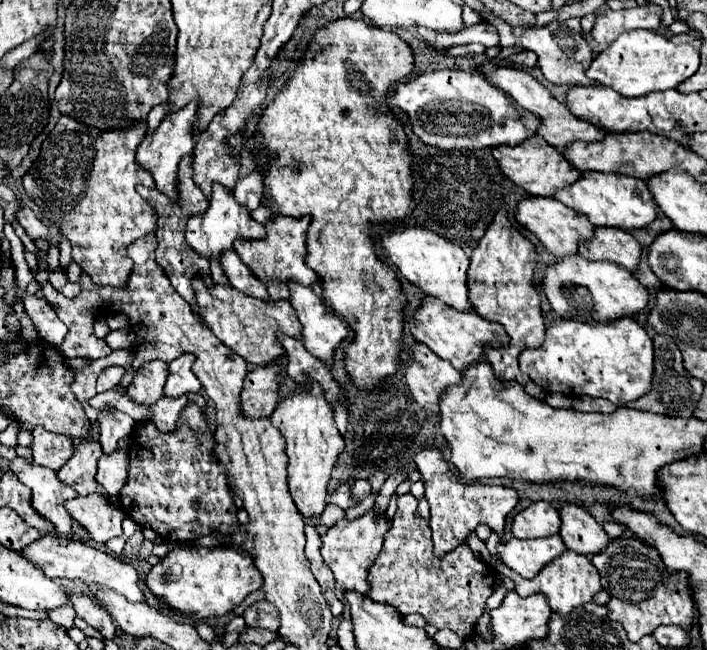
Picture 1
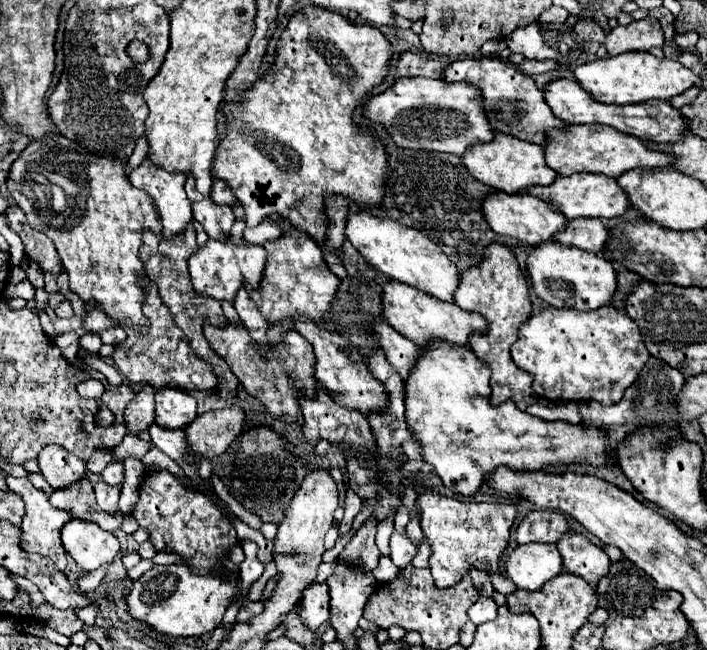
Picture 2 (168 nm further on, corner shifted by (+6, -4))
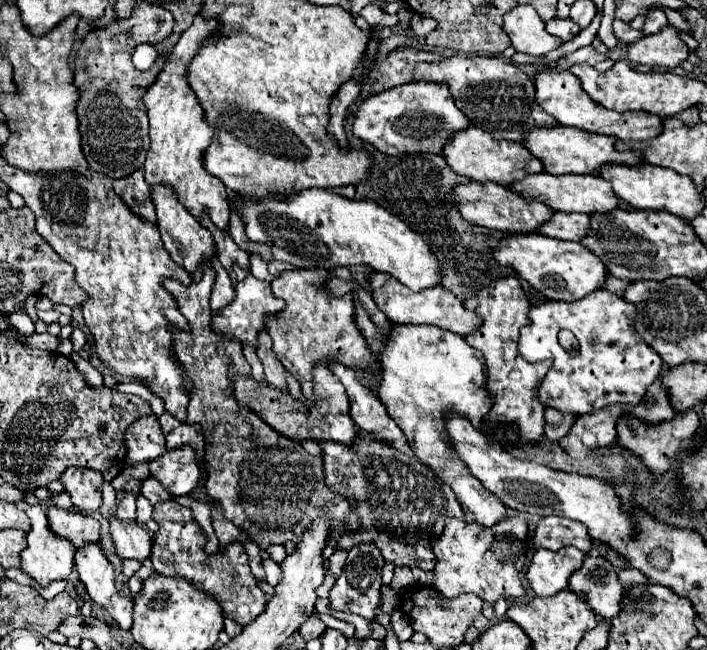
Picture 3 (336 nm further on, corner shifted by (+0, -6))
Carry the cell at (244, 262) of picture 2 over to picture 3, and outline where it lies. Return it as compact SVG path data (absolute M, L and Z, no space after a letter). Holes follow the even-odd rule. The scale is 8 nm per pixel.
M234 267L234 273L238 277L238 285L236 285L236 301L230 303L228 307L224 307L218 315L212 317L212 331L216 331L216 335L224 335L224 337L234 337L240 343L248 343L252 347L258 345L258 335L262 331L266 331L266 323L268 323L268 315L276 315L280 311L284 311L284 301L274 299L272 291L270 291L270 283L264 283L260 279L256 279L250 271L242 271L240 267Z

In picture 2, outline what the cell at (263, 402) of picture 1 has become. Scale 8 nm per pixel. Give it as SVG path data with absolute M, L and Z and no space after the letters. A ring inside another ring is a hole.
M238 407L216 409L196 417L186 429L186 441L200 459L200 455L212 459L228 449L228 445L242 433L248 417Z

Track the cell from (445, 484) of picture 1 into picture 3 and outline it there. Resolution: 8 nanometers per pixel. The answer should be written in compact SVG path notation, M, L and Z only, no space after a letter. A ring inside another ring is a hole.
M508 517L494 527L480 527L476 523L464 523L458 519L448 519L444 533L432 543L436 555L434 585L446 599L462 593L474 593L482 601L494 605L500 597L516 599L522 597L522 569L526 567L526 543L528 525L522 517Z

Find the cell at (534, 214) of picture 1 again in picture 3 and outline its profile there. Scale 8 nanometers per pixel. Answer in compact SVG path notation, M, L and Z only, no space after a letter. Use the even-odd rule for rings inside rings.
M470 181L466 185L456 185L452 189L452 193L454 193L454 201L458 203L460 215L468 223L488 227L488 229L496 229L496 231L502 231L502 233L532 233L542 223L546 223L554 213L544 203L534 201L534 199L524 199L524 197L516 195L514 191L510 191L508 187L496 185L492 181L488 181L488 183Z

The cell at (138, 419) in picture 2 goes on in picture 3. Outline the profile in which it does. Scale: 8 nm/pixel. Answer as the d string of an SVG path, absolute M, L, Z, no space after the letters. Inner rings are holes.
M156 415L136 419L136 423L132 423L124 435L124 445L130 467L136 467L144 461L152 461L164 455L166 443Z

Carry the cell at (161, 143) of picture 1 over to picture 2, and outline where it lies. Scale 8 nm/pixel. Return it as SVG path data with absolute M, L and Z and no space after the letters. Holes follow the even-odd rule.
M144 159L144 163L130 173L130 183L138 189L144 189L156 201L164 237L184 231L192 219L190 199L184 193L184 173L170 173Z

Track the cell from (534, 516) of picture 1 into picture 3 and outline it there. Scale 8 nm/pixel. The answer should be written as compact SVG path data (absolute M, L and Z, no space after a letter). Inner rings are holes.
M544 517L536 531L534 531L534 547L544 547L550 551L558 551L562 547L576 547L584 553L592 549L592 539L588 537L588 531L582 523L566 519L566 517Z

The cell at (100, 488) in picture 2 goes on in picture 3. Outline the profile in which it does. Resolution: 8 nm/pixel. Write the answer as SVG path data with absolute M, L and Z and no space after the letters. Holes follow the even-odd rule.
M114 519L110 523L110 533L112 533L116 555L120 555L120 559L136 559L142 563L144 559L150 557L152 539L140 525L136 523L126 525Z

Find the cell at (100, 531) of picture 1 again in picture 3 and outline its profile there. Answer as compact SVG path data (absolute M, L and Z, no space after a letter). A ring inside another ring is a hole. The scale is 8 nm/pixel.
M92 543L78 549L74 553L74 565L80 581L86 585L90 601L100 605L122 631L128 631L132 627L134 603L118 595L114 585L114 567L104 557L100 545Z

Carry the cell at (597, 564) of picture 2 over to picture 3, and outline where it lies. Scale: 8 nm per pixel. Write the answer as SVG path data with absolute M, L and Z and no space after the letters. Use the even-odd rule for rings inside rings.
M588 555L582 567L570 577L570 591L584 597L588 607L606 621L620 613L620 599L624 587L614 573L614 567L604 557Z

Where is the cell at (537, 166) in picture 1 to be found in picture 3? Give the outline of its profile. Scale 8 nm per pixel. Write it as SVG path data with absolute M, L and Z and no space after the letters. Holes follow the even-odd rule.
M468 127L464 131L452 133L448 143L442 149L442 155L446 163L450 163L452 171L472 179L472 181L494 181L504 187L508 187L514 181L524 179L530 173L542 173L544 167L540 161L524 149L522 143L508 143L508 141L496 141L488 131L480 131L478 127Z

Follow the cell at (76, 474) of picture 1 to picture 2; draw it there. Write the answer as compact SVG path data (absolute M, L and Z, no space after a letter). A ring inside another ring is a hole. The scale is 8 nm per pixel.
M90 479L78 481L78 485L68 485L66 489L54 489L50 495L50 503L54 507L66 509L72 513L72 517L86 519L92 523L98 523L106 531L114 531L124 523L124 513L106 513L104 509L98 507L94 489Z

